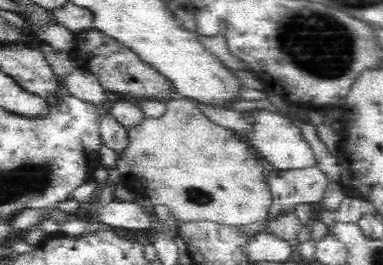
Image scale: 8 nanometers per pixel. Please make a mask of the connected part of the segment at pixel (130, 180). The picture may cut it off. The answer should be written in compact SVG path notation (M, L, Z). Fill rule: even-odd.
M181 98L166 104L166 113L158 119L146 118L142 125L128 131L128 149L115 165L114 179L119 191L150 199L150 205L168 208L175 219L198 221L206 219L231 226L252 225L268 217L272 193L264 175L256 175L256 165L262 163L257 150L234 132L216 125L190 100Z

